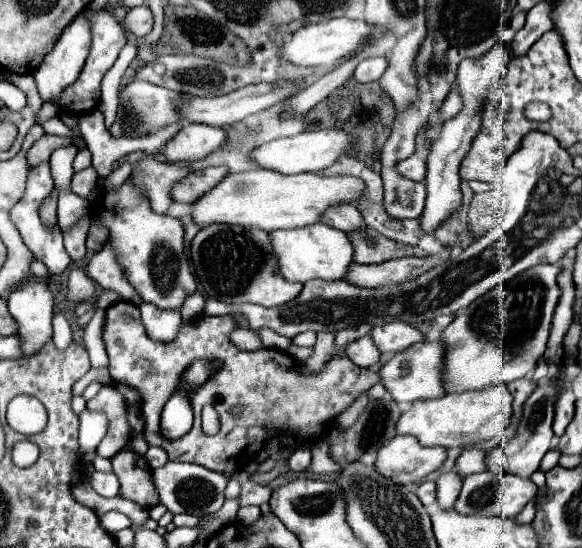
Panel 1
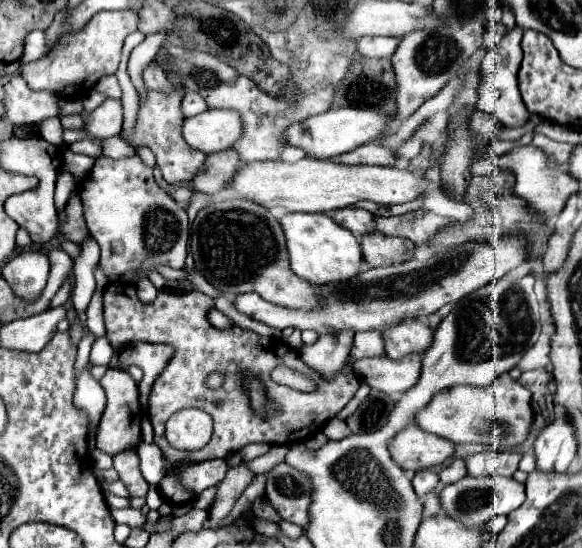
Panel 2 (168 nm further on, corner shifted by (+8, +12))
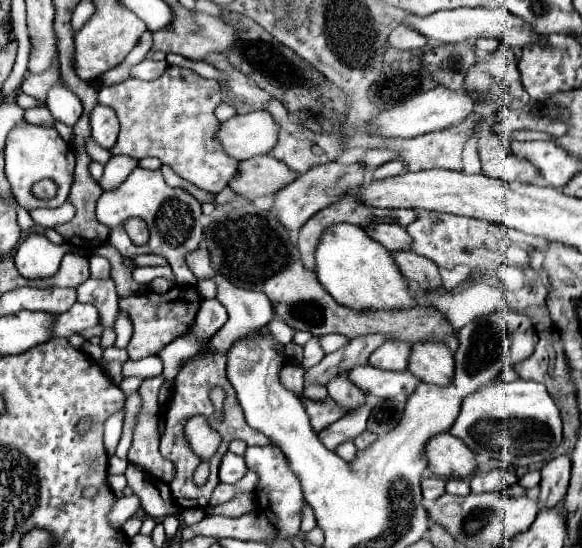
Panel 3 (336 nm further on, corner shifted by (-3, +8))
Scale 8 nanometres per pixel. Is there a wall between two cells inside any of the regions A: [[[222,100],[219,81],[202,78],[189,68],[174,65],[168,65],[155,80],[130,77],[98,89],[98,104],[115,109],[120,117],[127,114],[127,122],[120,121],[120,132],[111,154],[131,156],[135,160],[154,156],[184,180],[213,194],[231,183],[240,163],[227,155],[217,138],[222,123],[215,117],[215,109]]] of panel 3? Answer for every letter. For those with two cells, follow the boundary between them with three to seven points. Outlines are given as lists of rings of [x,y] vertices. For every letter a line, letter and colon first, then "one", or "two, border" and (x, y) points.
A: one

